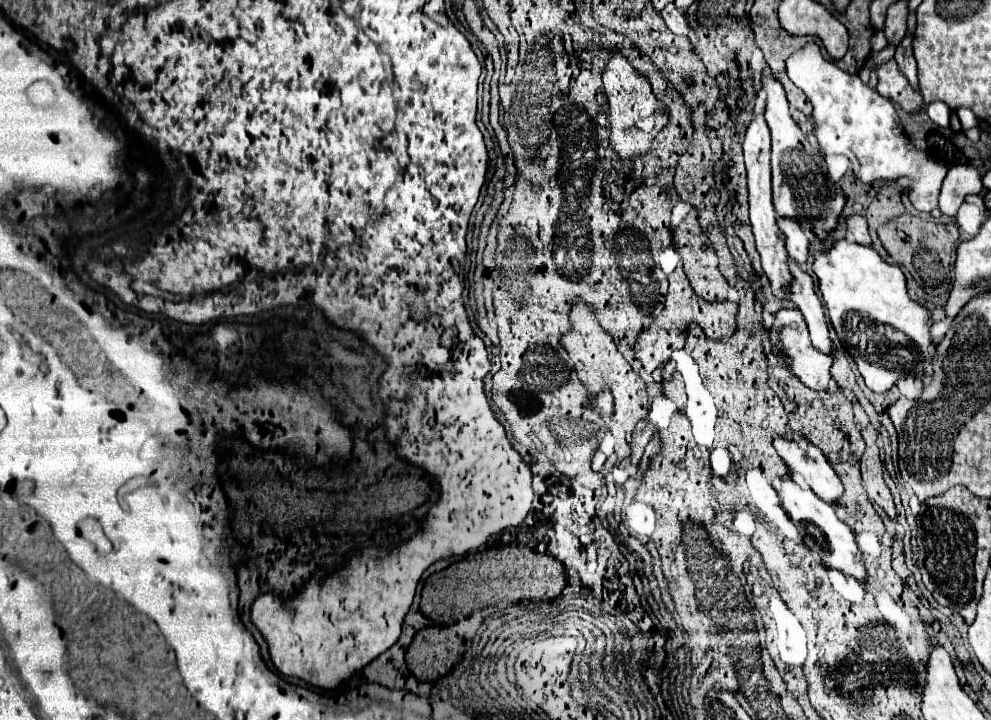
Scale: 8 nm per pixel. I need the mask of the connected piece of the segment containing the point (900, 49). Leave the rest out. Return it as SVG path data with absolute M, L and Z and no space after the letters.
M906 33L906 37L896 47L894 59L898 61L898 67L902 69L902 73L906 73L910 85L914 85L914 89L918 89L918 85L916 85L916 81L918 81L916 79L916 59L914 59L914 53L912 53L912 39L914 39L914 33Z

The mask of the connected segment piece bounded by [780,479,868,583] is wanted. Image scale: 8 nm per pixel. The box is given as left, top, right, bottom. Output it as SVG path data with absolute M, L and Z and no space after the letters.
M792 479L782 481L782 485L780 485L780 501L782 501L784 509L788 511L792 523L798 527L798 531L804 537L810 537L814 541L814 545L818 547L816 553L820 555L820 559L824 561L826 567L838 569L840 573L844 573L844 575L848 575L848 577L852 577L852 579L856 579L860 583L866 583L868 575L866 575L866 567L864 567L864 561L862 561L862 551L856 545L852 529L836 515L832 505L818 499L812 491L800 489Z

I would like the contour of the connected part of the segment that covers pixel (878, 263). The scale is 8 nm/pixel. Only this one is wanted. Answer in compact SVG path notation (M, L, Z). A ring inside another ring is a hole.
M836 241L832 249L816 253L814 273L820 279L824 305L844 349L856 361L866 387L874 393L886 393L900 377L914 375L922 359L930 355L930 321L932 313L912 301L906 289L906 277L894 263L886 263L872 247ZM850 317L858 317L858 325L848 325Z

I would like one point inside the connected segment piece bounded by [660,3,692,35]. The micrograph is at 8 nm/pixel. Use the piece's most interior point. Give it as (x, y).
(676, 20)

